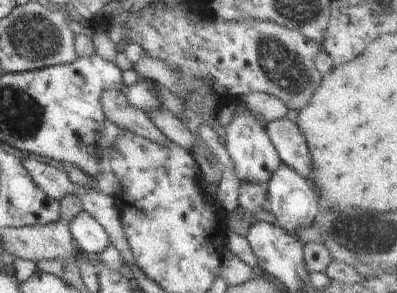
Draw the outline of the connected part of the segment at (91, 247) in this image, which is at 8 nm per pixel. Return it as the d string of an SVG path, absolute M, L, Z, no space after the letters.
M82 211L67 224L79 248L88 254L100 254L110 245L110 239L103 226L87 212Z

